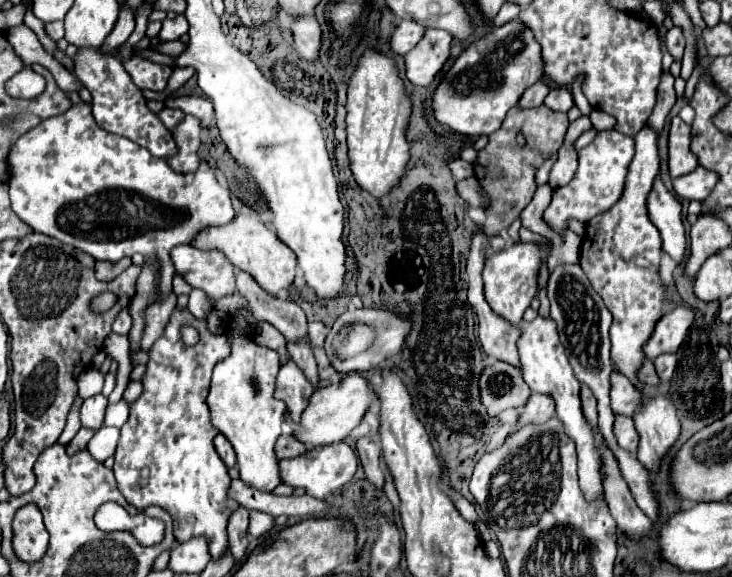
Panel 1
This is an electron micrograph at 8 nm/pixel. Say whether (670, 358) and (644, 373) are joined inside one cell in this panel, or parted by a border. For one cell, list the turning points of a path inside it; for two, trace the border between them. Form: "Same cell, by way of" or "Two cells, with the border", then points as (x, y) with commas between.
Two cells, with the border (653, 360), (657, 371), (657, 376), (661, 377), (661, 380), (663, 380), (664, 384)

